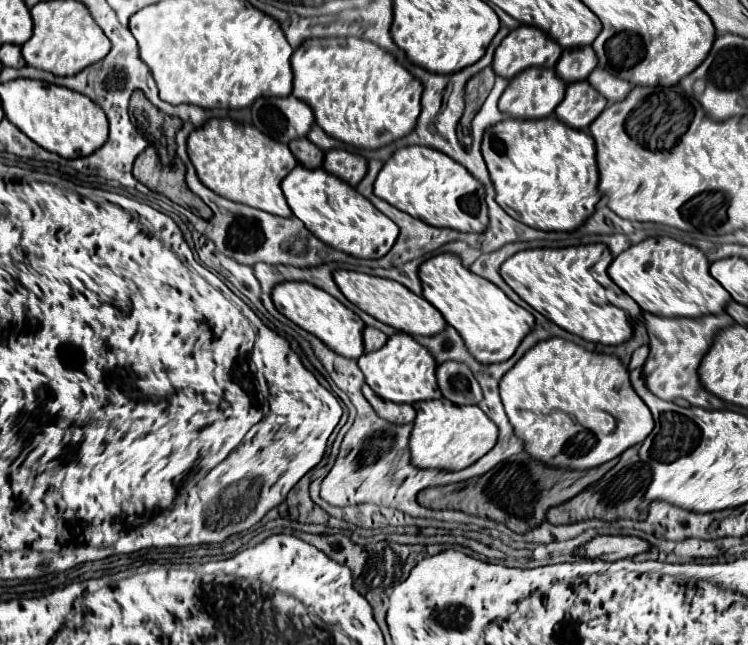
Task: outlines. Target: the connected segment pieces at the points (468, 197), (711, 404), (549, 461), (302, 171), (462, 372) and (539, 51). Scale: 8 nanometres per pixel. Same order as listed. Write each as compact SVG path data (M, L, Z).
M408 146L396 150L388 162L384 162L382 170L378 172L378 178L374 182L374 194L394 208L410 214L412 218L418 218L426 224L438 226L438 228L452 228L458 232L482 232L488 226L488 214L484 206L484 194L480 194L482 184L458 162L454 162L444 152L438 152L434 148L426 146Z
M644 312L646 320L646 330L650 336L650 356L644 362L644 384L646 388L662 398L662 400L674 400L674 398L684 398L692 406L706 408L706 410L718 410L724 408L726 402L710 394L698 378L698 368L702 358L706 356L708 348L712 346L716 334L728 326L732 326L732 318L722 312L722 314L708 314L700 318L664 318L656 316L650 312Z
M548 338L548 340L542 340L538 344L534 344L516 364L512 370L508 370L504 374L504 378L500 380L500 398L502 398L502 404L504 404L504 410L508 412L508 420L510 424L514 426L514 434L524 440L524 450L538 462L544 462L546 466L556 466L556 468L570 468L570 470L590 470L590 468L596 468L616 456L620 456L624 450L628 450L630 446L642 442L654 428L654 420L652 420L652 414L648 410L648 406L642 402L642 398L636 394L636 390L632 388L630 384L630 374L628 374L628 368L620 362L618 356L610 356L610 354L594 354L594 352L588 352L568 340L562 340L562 338Z
M298 164L288 178L284 178L282 190L292 214L302 220L318 240L344 254L356 258L380 258L392 248L398 236L398 228L392 220L380 214L380 210L376 210L352 186L340 182L340 178L328 174L324 168L310 170Z
M444 362L436 370L442 396L454 404L478 404L482 400L480 384L466 364Z
M518 26L498 46L492 68L510 80L532 66L554 66L560 54L562 48L546 32L534 26Z

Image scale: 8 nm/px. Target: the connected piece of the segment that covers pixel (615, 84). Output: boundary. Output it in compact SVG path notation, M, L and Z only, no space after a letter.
M596 68L586 80L590 82L590 86L594 86L608 100L608 104L624 100L628 96L628 92L632 90L630 82L624 82L624 80L616 78L614 74L608 74L602 68Z

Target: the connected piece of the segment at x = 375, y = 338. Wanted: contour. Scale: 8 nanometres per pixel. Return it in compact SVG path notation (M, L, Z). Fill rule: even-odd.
M364 328L364 350L366 352L382 348L386 340L388 340L388 336L382 334L380 330L376 330L376 328Z

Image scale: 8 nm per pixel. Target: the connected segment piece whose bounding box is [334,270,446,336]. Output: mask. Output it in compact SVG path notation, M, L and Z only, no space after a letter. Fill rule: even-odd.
M336 270L334 272L334 282L338 284L340 292L352 302L356 304L360 310L364 310L366 314L374 316L376 320L406 332L410 336L434 336L440 330L446 328L446 320L442 318L442 314L430 306L428 300L424 300L422 296L416 296L414 292L410 292L406 286L388 280L388 278L378 278L378 276L368 276L362 272L350 272L350 270Z

